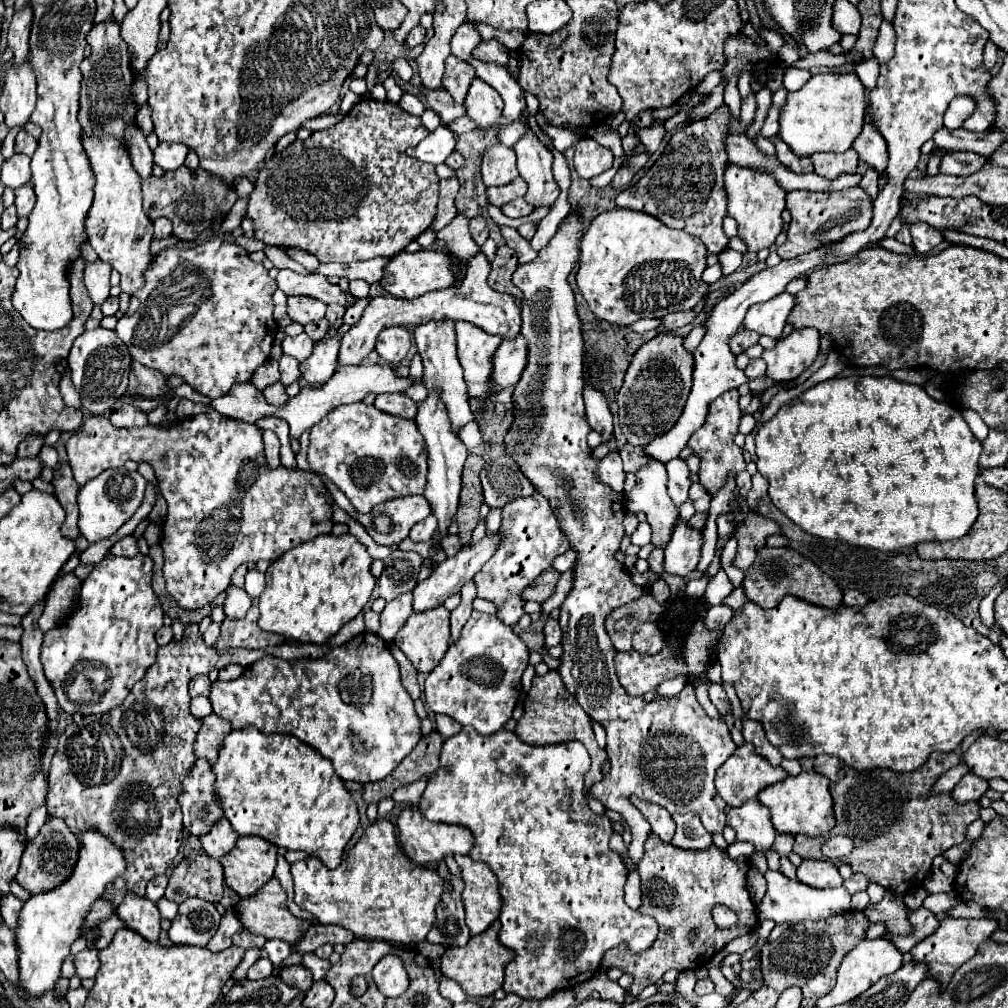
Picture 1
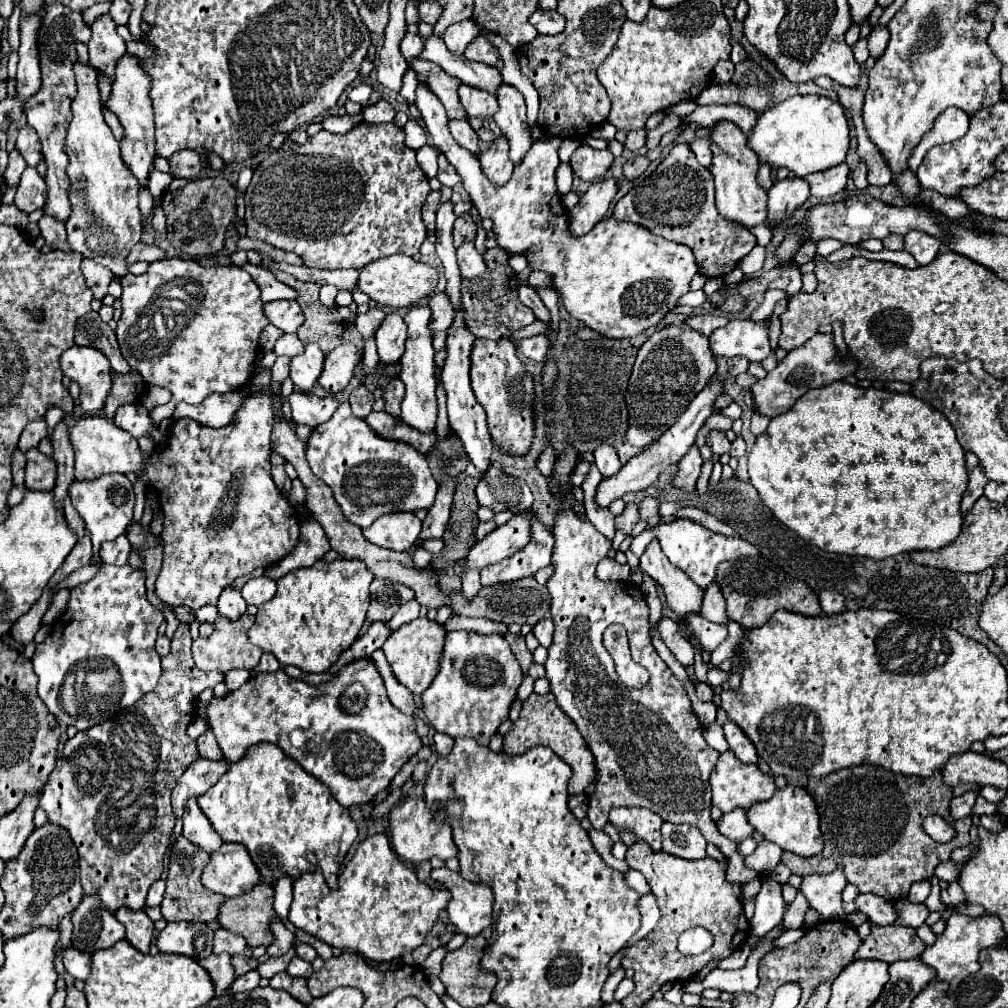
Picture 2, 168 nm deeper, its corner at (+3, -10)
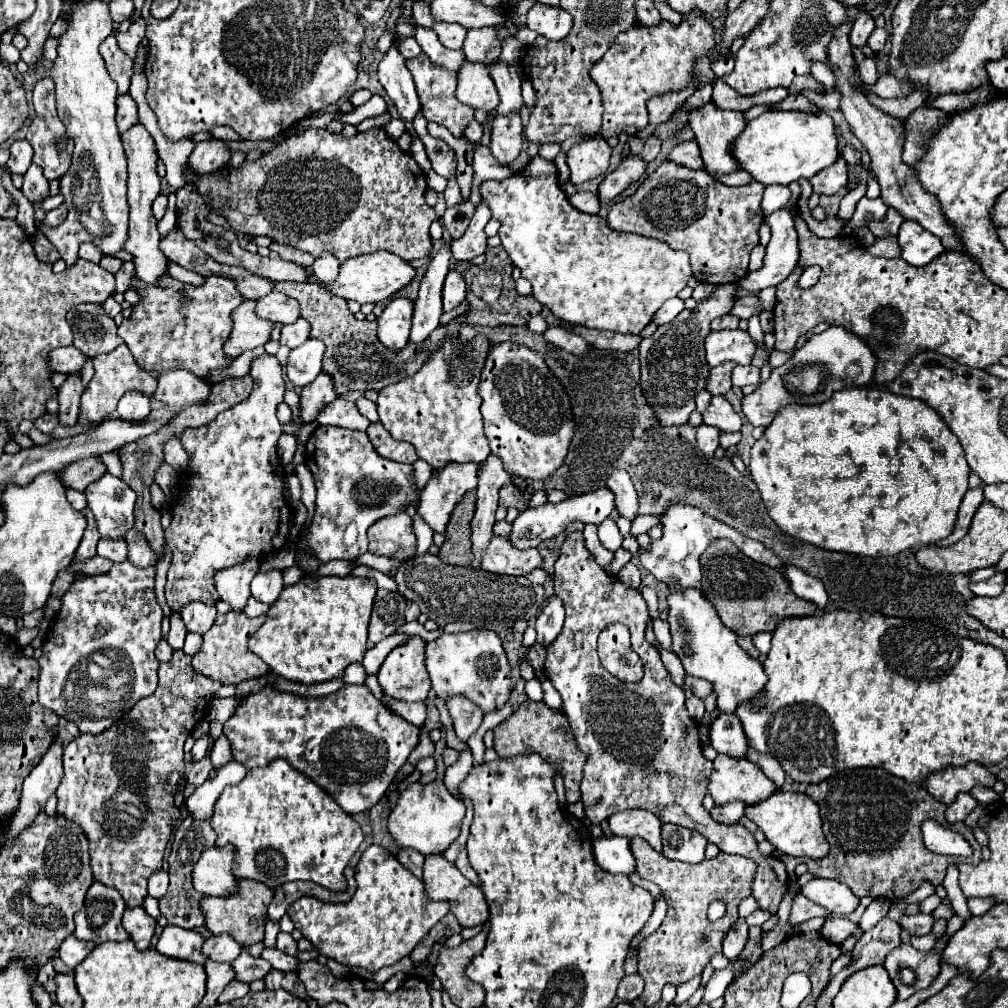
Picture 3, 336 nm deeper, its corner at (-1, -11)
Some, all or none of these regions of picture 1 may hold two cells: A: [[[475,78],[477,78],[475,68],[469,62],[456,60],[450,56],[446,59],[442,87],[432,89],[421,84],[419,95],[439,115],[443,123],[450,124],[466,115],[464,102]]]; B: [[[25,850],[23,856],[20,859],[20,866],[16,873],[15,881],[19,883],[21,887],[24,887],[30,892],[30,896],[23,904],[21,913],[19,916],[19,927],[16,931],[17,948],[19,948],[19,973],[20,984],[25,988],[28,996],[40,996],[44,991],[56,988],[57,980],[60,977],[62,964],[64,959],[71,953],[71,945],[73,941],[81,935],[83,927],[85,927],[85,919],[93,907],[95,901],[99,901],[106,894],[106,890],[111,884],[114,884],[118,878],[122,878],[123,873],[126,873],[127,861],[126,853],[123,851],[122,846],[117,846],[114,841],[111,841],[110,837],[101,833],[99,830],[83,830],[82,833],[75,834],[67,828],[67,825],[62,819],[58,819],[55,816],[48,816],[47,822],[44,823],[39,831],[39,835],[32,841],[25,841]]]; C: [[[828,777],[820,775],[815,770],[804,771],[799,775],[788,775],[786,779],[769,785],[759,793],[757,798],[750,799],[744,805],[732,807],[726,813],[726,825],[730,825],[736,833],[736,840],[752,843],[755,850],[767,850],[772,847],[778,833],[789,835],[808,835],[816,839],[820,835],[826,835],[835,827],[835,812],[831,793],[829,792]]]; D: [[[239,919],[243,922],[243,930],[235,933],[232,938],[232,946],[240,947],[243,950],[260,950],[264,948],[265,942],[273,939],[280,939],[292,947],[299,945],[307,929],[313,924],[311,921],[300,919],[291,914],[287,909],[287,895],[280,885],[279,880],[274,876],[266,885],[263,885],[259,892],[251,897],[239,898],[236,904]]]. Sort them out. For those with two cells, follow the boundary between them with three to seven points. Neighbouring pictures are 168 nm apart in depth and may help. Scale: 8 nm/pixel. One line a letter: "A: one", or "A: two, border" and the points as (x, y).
A: two, border (442, 85), (456, 102), (463, 104)
B: two, border (78, 834), (77, 841), (79, 846), (70, 872), (52, 888), (44, 889), (31, 895)
C: two, border (756, 798), (768, 808), (770, 820), (778, 832)
D: two, border (243, 928), (262, 935), (267, 940)

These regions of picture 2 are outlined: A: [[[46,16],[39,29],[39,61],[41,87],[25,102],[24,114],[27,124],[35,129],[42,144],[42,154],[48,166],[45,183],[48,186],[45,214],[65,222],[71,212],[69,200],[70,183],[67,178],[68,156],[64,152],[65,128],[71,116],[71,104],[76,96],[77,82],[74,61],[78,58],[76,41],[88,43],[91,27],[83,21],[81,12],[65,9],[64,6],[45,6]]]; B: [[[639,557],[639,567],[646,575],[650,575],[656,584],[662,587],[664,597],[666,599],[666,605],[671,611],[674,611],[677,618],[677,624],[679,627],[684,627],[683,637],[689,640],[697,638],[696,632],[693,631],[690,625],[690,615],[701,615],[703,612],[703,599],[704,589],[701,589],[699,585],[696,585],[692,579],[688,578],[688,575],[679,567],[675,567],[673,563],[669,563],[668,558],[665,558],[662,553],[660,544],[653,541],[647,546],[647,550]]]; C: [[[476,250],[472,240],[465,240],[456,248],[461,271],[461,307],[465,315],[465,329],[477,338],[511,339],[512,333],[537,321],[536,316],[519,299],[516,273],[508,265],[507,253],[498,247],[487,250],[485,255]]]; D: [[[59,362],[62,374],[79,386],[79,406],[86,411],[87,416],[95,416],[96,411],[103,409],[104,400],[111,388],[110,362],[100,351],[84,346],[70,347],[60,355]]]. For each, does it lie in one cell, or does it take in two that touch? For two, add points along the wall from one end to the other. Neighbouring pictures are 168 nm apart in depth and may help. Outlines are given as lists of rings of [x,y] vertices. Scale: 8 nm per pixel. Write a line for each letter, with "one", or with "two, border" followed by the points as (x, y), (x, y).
A: one
B: one
C: two, border (483, 255), (484, 272), (474, 278), (461, 276)
D: one

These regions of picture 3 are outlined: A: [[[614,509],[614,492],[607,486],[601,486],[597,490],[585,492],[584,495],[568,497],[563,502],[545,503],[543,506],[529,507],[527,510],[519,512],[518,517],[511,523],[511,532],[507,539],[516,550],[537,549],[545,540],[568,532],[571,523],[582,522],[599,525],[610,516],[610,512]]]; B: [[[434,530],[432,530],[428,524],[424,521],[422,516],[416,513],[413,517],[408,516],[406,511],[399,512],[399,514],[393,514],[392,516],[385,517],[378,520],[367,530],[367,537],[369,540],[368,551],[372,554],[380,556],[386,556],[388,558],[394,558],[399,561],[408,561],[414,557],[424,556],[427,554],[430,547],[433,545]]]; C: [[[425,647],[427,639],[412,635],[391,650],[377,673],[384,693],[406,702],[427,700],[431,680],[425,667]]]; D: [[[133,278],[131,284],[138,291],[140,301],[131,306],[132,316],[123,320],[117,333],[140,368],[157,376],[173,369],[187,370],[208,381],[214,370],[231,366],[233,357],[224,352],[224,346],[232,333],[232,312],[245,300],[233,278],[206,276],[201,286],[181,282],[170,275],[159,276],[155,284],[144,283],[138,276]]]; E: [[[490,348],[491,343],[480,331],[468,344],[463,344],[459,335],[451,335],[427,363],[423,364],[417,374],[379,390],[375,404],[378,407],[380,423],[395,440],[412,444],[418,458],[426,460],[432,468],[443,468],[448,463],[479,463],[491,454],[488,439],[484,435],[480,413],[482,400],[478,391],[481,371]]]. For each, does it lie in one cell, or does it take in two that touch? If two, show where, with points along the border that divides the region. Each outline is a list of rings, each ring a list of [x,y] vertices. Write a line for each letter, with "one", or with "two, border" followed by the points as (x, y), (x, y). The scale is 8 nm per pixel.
A: one
B: two, border (412, 517), (411, 525), (416, 538), (415, 556)
C: one
D: one
E: one

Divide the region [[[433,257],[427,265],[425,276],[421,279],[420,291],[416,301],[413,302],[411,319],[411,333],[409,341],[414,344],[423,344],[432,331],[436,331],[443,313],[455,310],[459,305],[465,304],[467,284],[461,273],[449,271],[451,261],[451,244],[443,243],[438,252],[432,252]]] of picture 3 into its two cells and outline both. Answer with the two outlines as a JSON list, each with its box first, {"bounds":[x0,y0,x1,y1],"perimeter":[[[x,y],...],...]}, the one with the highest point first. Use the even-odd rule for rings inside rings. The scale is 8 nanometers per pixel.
[{"bounds":[409,243,451,344],"perimeter":[[[443,243],[427,265],[425,276],[421,279],[420,291],[413,302],[411,333],[409,341],[423,344],[432,331],[436,331],[443,315],[443,287],[449,274],[451,244]]]},{"bounds":[443,271,467,313],"perimeter":[[[449,271],[443,287],[443,313],[455,310],[459,305],[465,304],[467,284],[461,273]]]}]

